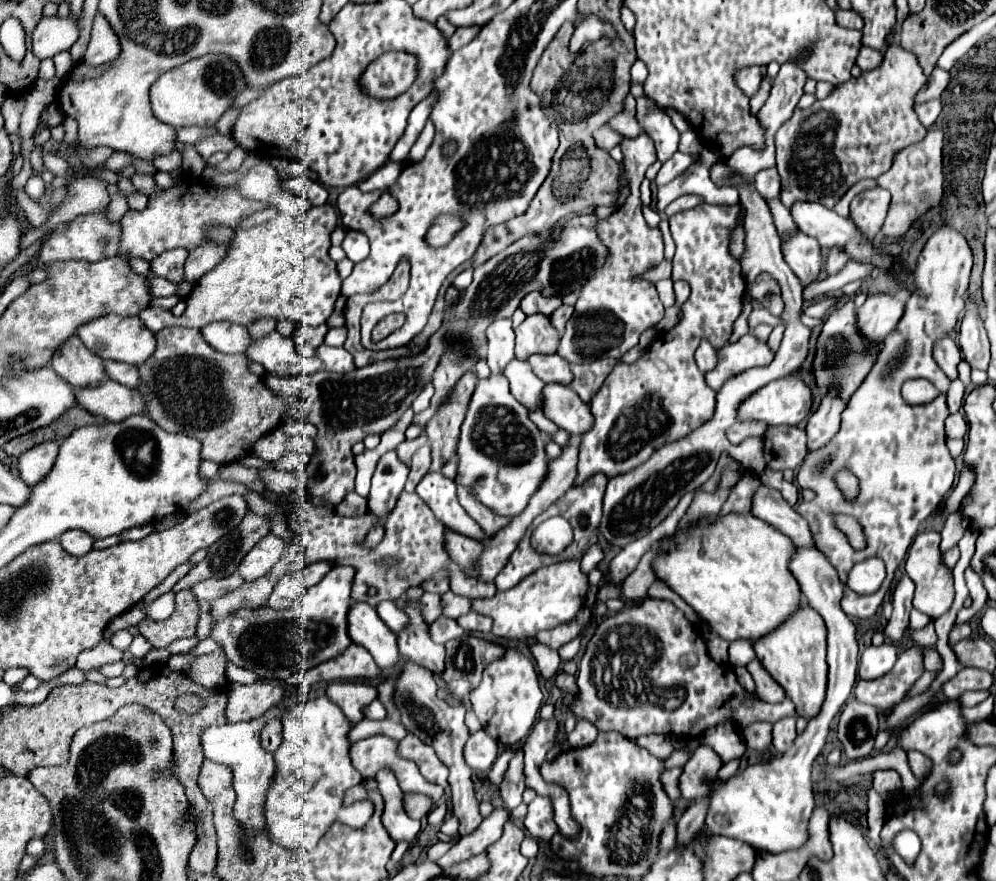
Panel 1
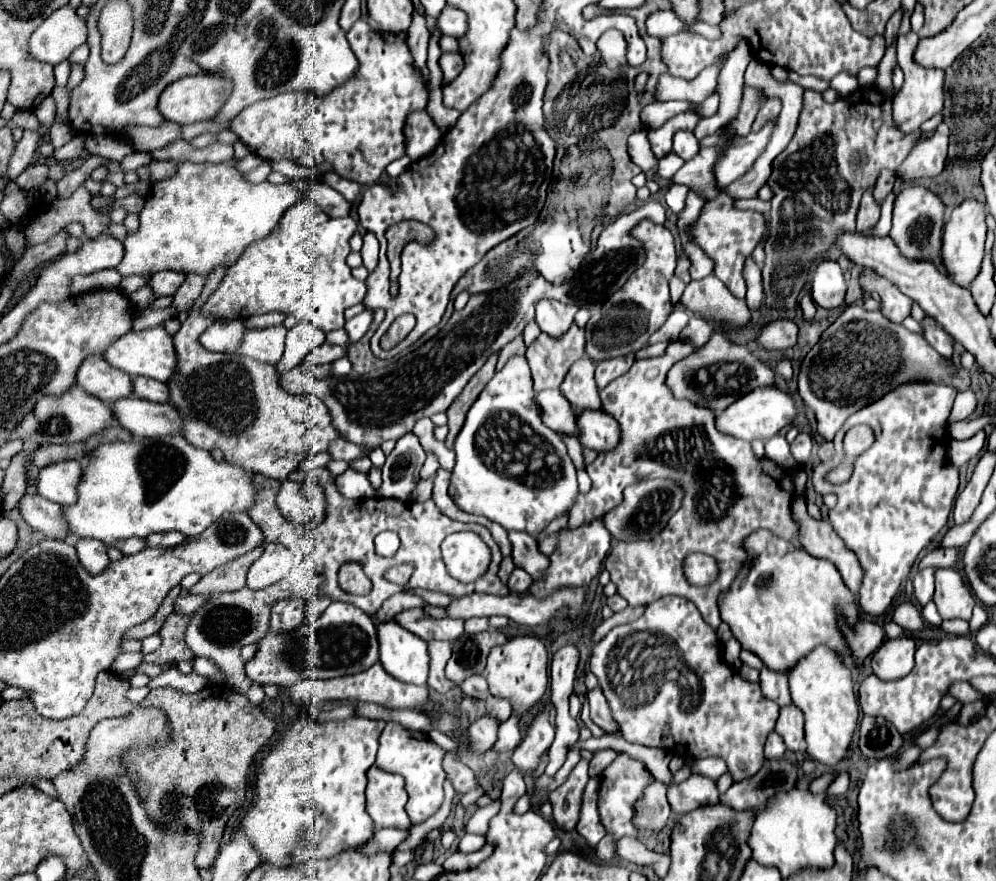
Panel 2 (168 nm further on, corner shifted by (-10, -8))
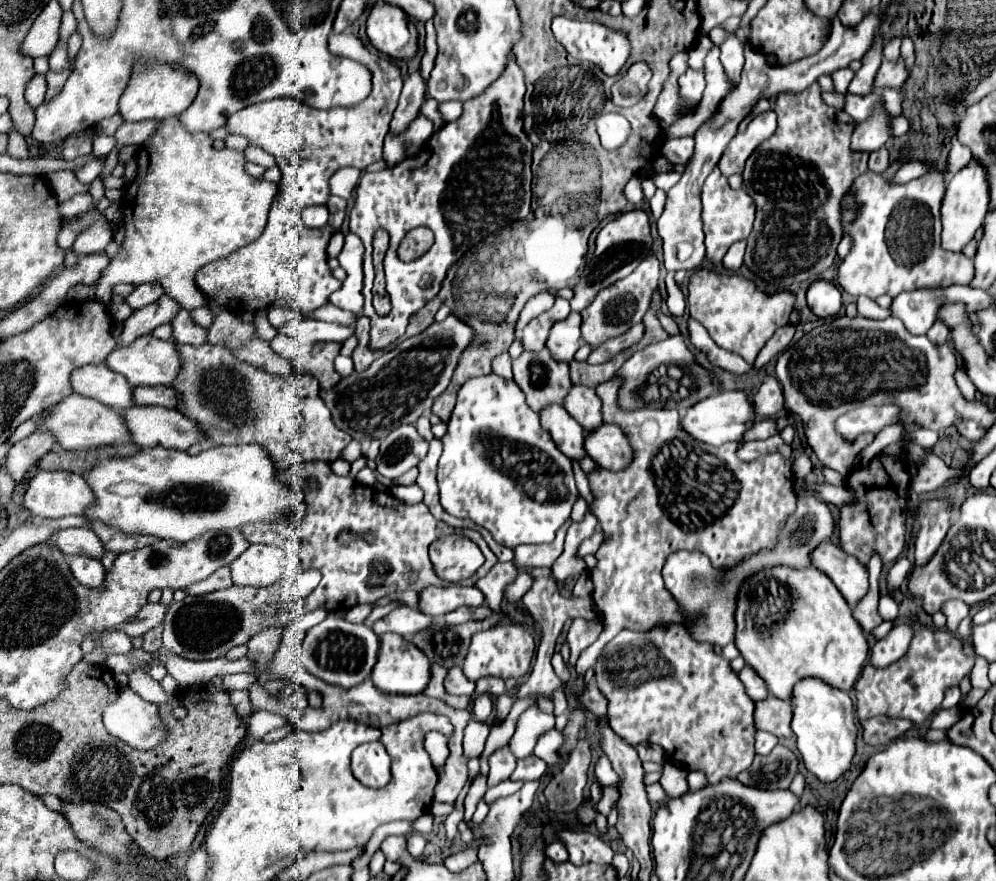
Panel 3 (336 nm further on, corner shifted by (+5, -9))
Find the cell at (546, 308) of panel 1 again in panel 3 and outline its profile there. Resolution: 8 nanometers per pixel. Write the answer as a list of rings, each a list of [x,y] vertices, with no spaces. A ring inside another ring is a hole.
[[[558,297],[552,309],[548,309],[542,315],[538,315],[536,319],[532,319],[524,327],[524,333],[522,333],[522,349],[524,351],[540,351],[540,349],[544,349],[544,343],[548,339],[550,327],[556,321],[564,319],[568,313],[570,313],[570,303],[566,299],[562,299],[562,297]]]

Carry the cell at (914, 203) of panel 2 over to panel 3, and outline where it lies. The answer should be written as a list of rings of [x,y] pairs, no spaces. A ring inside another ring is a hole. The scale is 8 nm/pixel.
[[[868,171],[860,175],[848,191],[856,191],[856,211],[848,211],[848,215],[844,215],[842,209],[842,229],[844,235],[852,239],[852,249],[838,265],[838,283],[846,293],[854,297],[866,295],[870,299],[880,295],[896,297],[898,293],[916,287],[948,287],[954,283],[970,283],[970,279],[973,279],[972,259],[964,257],[962,253],[944,251],[940,245],[940,203],[946,193],[946,181],[940,171],[930,171],[928,175],[902,185],[888,183],[880,175]]]

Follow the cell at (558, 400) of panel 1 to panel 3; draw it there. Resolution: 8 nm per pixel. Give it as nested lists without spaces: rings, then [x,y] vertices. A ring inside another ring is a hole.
[[[602,425],[588,433],[586,451],[604,469],[620,471],[632,463],[632,445],[616,425]]]

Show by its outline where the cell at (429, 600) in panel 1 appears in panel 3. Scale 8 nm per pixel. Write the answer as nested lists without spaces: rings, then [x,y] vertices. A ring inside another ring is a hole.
[[[356,605],[356,607],[350,607],[348,611],[342,611],[344,619],[348,619],[348,623],[362,623],[368,613],[370,613],[370,605]]]

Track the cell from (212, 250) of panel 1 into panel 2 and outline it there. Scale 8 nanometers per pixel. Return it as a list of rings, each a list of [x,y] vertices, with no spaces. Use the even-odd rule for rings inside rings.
[[[187,274],[185,282],[181,284],[179,292],[175,294],[175,300],[173,300],[173,306],[181,312],[181,310],[187,310],[201,294],[201,288],[205,286],[205,280],[207,276],[201,276],[201,274]]]

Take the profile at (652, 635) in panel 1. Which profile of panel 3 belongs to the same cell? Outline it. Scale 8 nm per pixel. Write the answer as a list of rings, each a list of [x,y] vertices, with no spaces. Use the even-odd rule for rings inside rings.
[[[668,623],[668,631],[654,627],[646,633],[622,631],[602,651],[594,665],[598,689],[608,699],[608,721],[614,733],[626,743],[656,743],[664,747],[666,757],[690,771],[702,771],[708,783],[724,777],[736,777],[752,765],[754,759],[754,701],[746,695],[742,681],[730,663],[712,651],[710,643],[694,641],[678,623]]]

